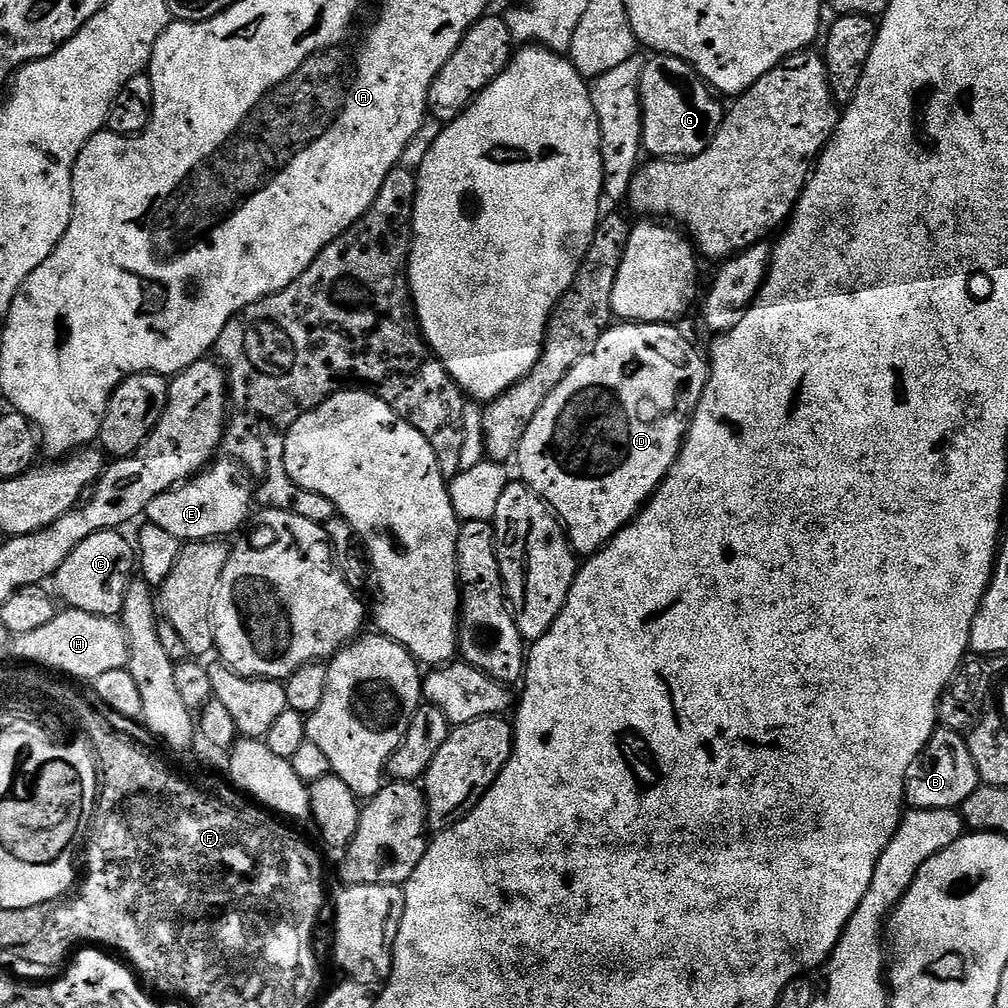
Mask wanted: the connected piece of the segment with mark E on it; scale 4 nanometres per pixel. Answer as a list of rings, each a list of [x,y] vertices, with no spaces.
[[[217,459],[191,480],[154,498],[146,513],[147,523],[162,526],[162,530],[174,534],[181,542],[219,540],[238,531],[254,509],[254,489],[248,473],[235,460],[223,459]]]

